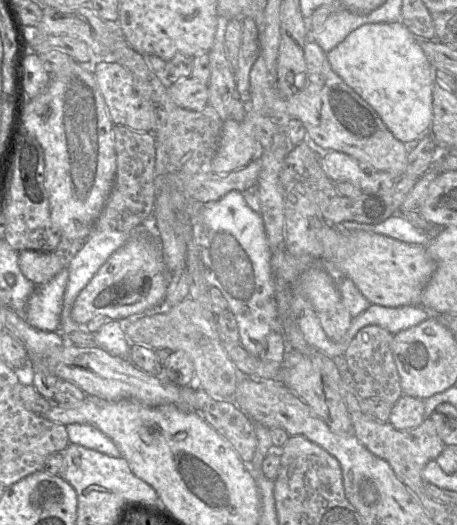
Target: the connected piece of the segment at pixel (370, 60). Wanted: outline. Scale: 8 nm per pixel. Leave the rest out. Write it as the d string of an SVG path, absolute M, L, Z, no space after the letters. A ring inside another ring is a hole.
M401 20L365 24L327 53L331 68L365 100L399 141L410 145L430 132L436 69Z

